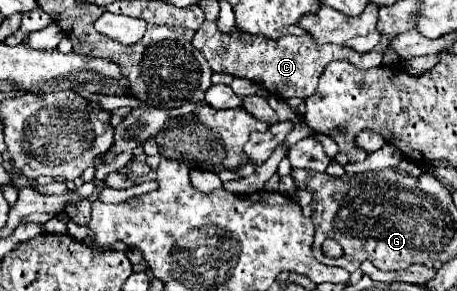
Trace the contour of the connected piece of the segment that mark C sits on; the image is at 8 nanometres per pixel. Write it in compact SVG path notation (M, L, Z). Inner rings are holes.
M217 17L213 21L205 19L203 23L203 31L196 32L192 38L192 44L201 49L201 53L205 55L205 59L209 61L211 69L215 73L229 73L233 77L245 77L249 81L255 81L257 85L261 85L265 91L269 91L271 95L289 99L289 97L299 97L299 99L307 99L309 95L315 93L317 89L317 79L323 73L323 69L333 61L333 59L345 59L357 67L379 67L383 63L383 51L369 51L369 53L357 53L355 49L349 49L345 45L319 45L317 41L313 41L311 35L301 35L301 37L279 37L275 39L267 39L261 35L249 35L249 33L241 33L241 29L235 25L231 33L221 33L217 29Z

